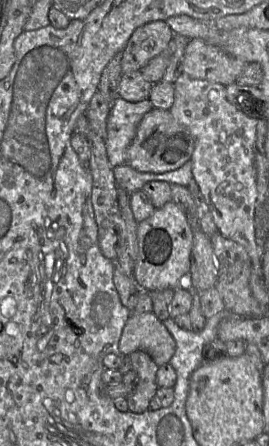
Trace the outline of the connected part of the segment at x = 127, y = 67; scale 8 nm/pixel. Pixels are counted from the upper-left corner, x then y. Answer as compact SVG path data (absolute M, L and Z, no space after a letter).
M163 20L137 28L123 51L122 74L140 71L151 59L160 55L174 37L175 34Z

